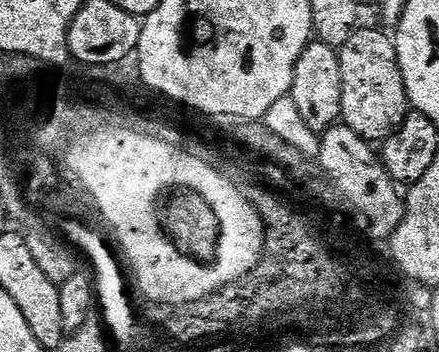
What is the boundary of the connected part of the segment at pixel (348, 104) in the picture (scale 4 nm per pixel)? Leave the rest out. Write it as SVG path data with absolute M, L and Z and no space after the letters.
M357 28L339 49L341 73L340 121L370 144L386 142L411 113L409 97L399 72L399 60L392 37L381 30Z

